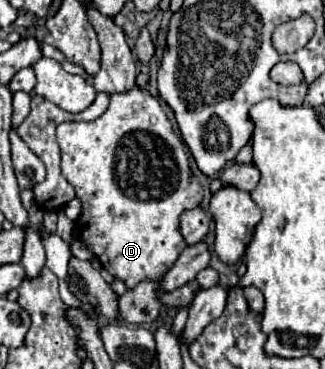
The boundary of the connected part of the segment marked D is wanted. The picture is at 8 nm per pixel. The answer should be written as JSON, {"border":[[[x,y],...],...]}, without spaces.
{"border":[[[133,87],[129,93],[121,93],[121,95],[111,95],[111,103],[109,109],[95,121],[89,123],[61,123],[57,127],[57,141],[61,147],[61,173],[65,175],[65,179],[75,187],[77,199],[81,201],[81,215],[75,221],[75,239],[79,239],[85,247],[89,247],[93,251],[93,255],[101,261],[103,269],[107,269],[115,279],[121,279],[127,287],[135,287],[139,281],[143,279],[159,279],[165,275],[165,271],[169,271],[169,267],[173,267],[173,263],[177,261],[177,257],[181,255],[181,251],[185,249],[185,239],[179,233],[179,215],[185,209],[193,209],[201,203],[203,197],[203,187],[197,181],[197,177],[191,173],[189,169],[189,159],[183,147],[183,141],[173,133],[173,127],[167,119],[167,115],[163,113],[159,101],[155,97],[151,97],[145,89],[141,87]]]}

